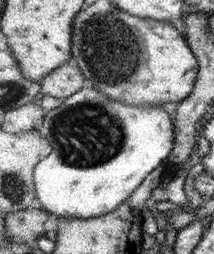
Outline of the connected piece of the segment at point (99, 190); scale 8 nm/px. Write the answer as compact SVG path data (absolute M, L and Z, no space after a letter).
M97 87L83 88L79 93L66 98L59 107L47 112L38 129L51 141L55 151L36 167L38 206L58 218L91 219L103 217L115 211L153 173L168 161L175 142L176 108L171 105L135 107L123 101L113 101Z

